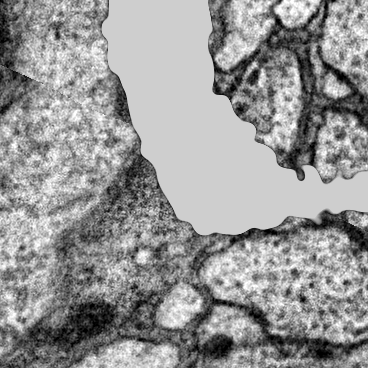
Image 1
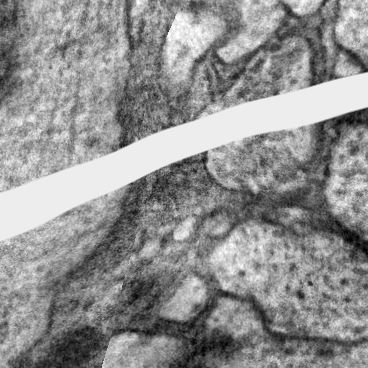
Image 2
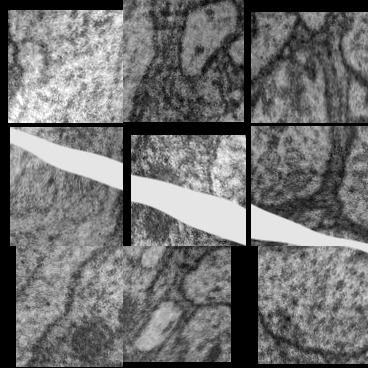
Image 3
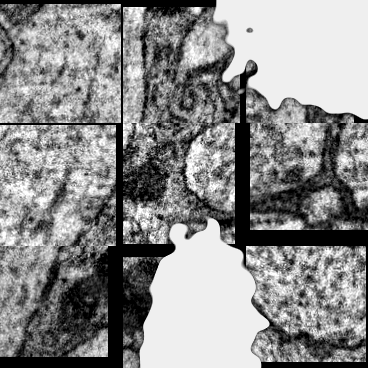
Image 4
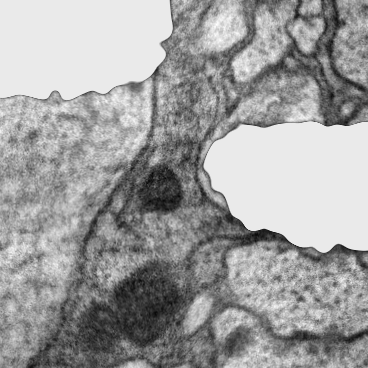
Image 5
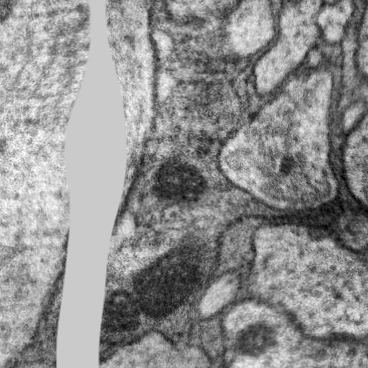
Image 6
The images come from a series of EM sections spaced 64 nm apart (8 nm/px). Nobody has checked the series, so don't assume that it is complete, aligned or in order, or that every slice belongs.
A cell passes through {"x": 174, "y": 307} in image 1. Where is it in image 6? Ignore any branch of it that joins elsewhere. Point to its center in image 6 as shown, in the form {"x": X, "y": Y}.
{"x": 218, "y": 297}

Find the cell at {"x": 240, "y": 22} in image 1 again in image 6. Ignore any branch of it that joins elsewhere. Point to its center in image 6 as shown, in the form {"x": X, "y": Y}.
{"x": 297, "y": 36}

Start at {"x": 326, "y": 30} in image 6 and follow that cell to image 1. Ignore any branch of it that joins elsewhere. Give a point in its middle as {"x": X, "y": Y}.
{"x": 294, "y": 11}

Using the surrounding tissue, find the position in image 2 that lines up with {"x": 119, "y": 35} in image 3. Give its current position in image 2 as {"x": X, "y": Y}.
{"x": 92, "y": 50}

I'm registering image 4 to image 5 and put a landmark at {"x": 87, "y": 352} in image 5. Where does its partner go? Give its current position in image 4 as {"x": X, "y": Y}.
{"x": 68, "y": 333}

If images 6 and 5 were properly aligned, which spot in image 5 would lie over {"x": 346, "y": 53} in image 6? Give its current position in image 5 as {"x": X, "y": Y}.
{"x": 323, "y": 64}

